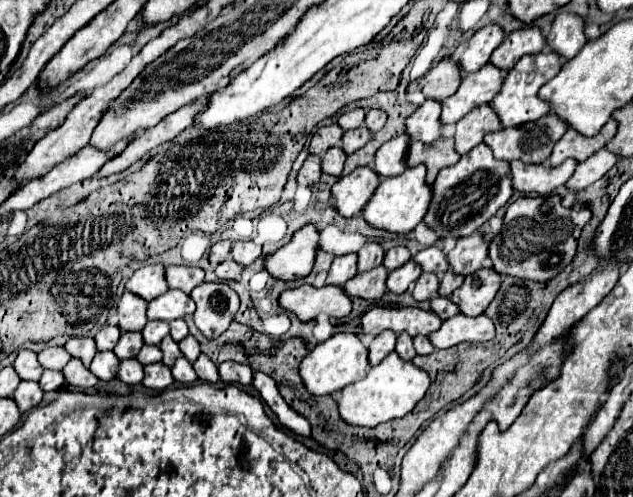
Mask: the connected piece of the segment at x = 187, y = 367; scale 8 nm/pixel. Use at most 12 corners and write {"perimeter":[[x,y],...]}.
{"perimeter":[[185,357],[171,367],[177,383],[193,383],[197,375]]}

